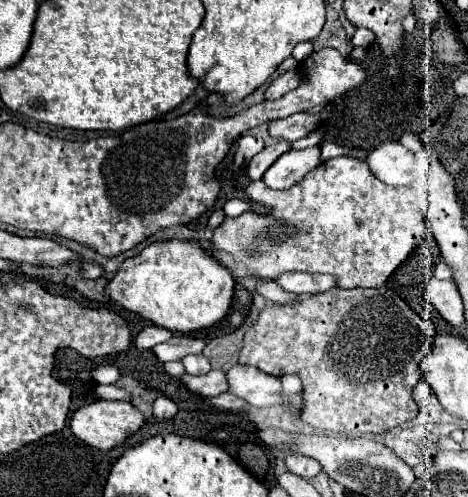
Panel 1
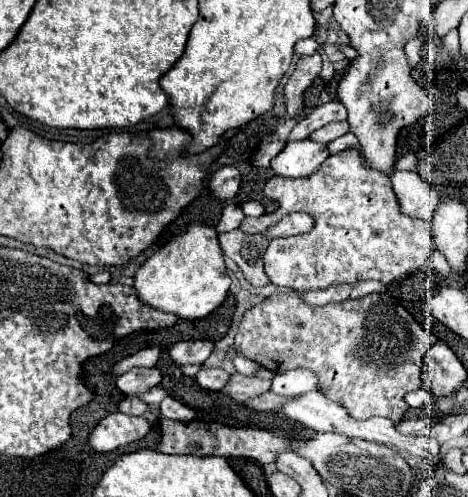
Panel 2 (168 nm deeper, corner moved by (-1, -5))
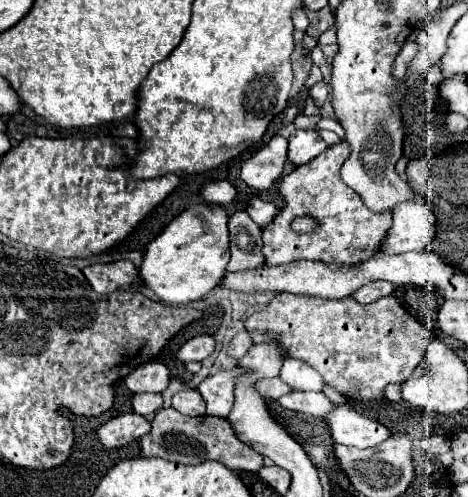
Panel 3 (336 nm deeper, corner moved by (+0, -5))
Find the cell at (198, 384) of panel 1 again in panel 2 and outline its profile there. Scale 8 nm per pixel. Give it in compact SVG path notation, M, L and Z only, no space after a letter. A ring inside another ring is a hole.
M235 374L227 388L223 390L223 394L231 396L233 400L237 402L245 402L247 398L255 398L263 392L267 392L271 388L271 380L261 380L261 378L255 378L255 376L241 376L241 374Z

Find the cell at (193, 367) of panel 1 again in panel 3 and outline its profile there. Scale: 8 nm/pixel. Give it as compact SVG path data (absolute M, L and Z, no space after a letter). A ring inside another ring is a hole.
M234 366L232 370L222 370L214 376L208 376L200 386L198 392L206 402L208 416L226 418L234 404L234 386L244 376L244 368Z

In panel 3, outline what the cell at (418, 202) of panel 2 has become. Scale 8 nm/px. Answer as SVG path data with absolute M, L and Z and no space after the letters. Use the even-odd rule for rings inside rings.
M414 194L408 202L400 202L394 210L394 224L382 242L382 252L402 254L408 250L426 250L436 238L436 218L422 200Z

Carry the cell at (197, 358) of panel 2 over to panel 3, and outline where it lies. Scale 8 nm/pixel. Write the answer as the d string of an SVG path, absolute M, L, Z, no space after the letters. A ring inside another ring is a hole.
M204 334L204 336L194 336L190 338L178 352L176 352L176 358L180 362L192 362L192 360L198 360L202 362L204 358L208 358L210 354L214 352L214 338Z

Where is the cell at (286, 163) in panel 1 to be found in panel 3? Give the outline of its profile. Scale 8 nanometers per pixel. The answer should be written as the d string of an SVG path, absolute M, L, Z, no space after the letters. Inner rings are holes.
M296 130L290 136L288 162L292 162L294 166L302 166L302 164L314 160L326 148L328 148L326 142L316 134L316 130Z

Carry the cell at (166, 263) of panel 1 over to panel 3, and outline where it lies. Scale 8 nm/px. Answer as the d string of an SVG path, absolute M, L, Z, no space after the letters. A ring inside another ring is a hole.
M198 204L174 218L160 236L146 246L146 256L140 266L144 286L168 306L186 306L200 302L224 278L228 252L228 216L224 208Z

